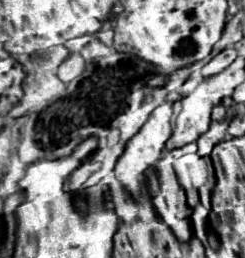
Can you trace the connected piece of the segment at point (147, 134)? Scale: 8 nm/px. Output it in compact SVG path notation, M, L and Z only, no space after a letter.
M165 101L163 105L159 105L151 115L149 119L145 121L145 125L139 129L139 133L135 133L127 145L125 145L125 151L123 155L117 159L115 163L115 177L123 183L123 187L129 191L131 197L137 197L139 195L139 187L145 183L147 179L147 171L151 169L151 165L155 165L155 161L161 157L163 153L163 147L165 147L165 141L171 137L171 125L165 125L165 123L171 123L171 115L173 115L173 103Z

